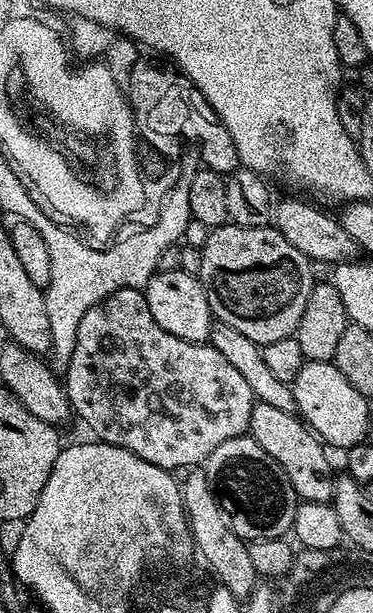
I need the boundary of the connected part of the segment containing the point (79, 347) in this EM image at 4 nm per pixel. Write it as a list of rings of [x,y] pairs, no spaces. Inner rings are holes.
[[[138,288],[118,290],[107,296],[105,300],[100,300],[90,310],[86,310],[86,318],[78,322],[78,338],[74,342],[74,354],[68,363],[68,371],[63,373],[62,383],[64,391],[68,394],[68,403],[71,404],[73,413],[84,419],[85,426],[96,435],[93,437],[97,441],[113,444],[122,450],[130,450],[138,458],[169,470],[203,465],[210,453],[218,450],[218,446],[222,446],[222,442],[245,435],[254,403],[250,386],[242,379],[242,374],[238,374],[238,370],[234,370],[234,366],[230,366],[230,362],[226,362],[226,358],[222,358],[222,354],[218,354],[218,350],[214,350],[211,344],[183,341],[182,338],[175,337],[174,334],[167,333],[161,326],[158,326],[158,322],[150,314],[145,293]]]

